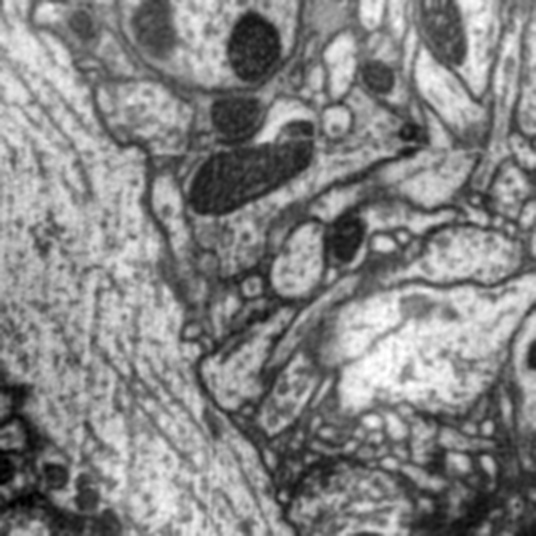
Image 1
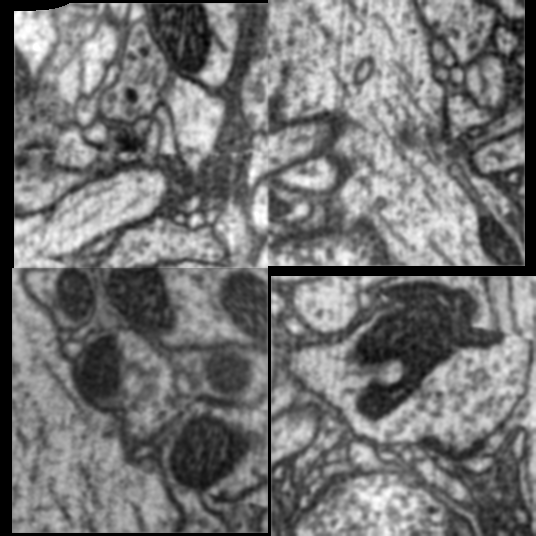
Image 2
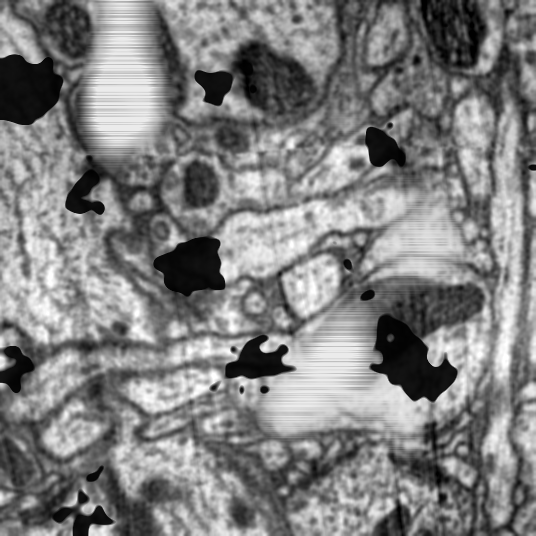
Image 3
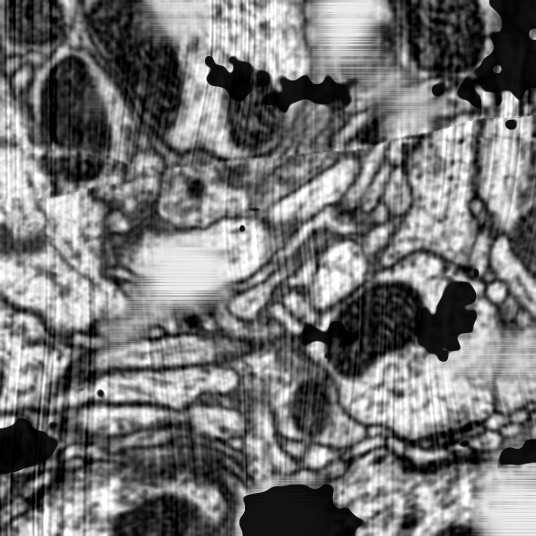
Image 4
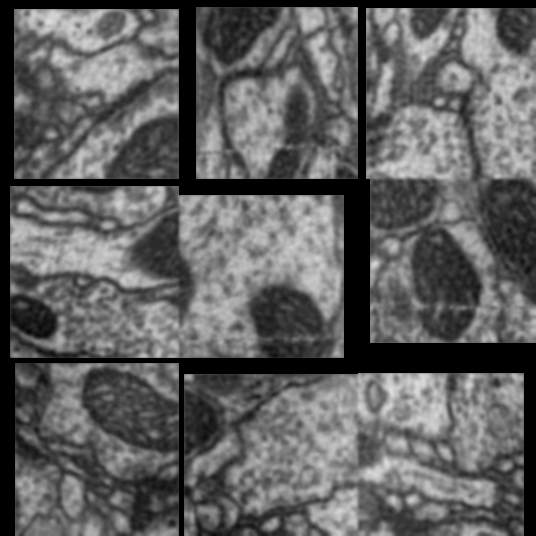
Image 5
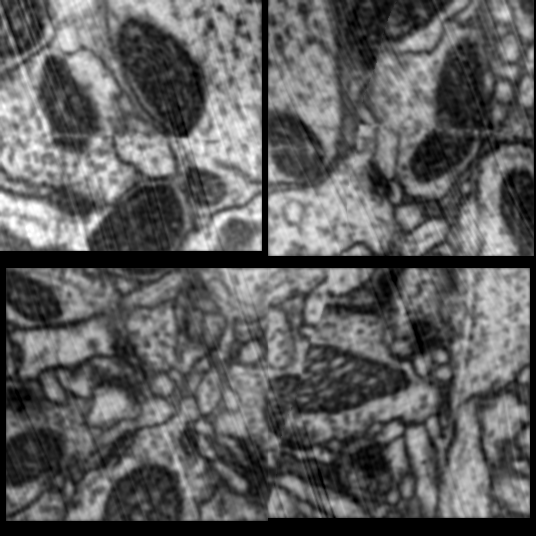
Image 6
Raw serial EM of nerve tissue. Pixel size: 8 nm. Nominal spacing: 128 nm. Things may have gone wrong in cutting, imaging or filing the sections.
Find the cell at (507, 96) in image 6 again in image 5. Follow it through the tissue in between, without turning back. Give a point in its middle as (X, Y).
(323, 62)

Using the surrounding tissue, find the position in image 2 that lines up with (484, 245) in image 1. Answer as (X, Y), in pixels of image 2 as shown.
(202, 235)

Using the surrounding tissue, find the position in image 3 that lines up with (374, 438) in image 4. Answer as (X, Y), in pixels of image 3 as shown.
(371, 430)

